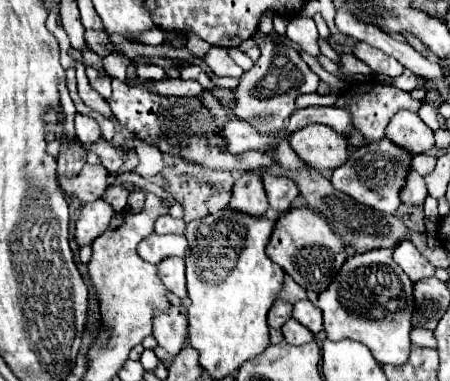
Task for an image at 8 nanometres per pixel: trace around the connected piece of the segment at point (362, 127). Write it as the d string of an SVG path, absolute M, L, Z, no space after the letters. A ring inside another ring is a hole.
M357 81L351 83L347 89L341 91L337 103L339 107L349 109L351 119L355 121L355 127L363 133L363 137L371 143L371 141L379 141L385 137L385 127L391 121L391 117L399 111L399 109L409 109L409 111L419 111L419 107L423 105L421 99L413 99L411 93L397 89L395 85L383 85L377 81Z

